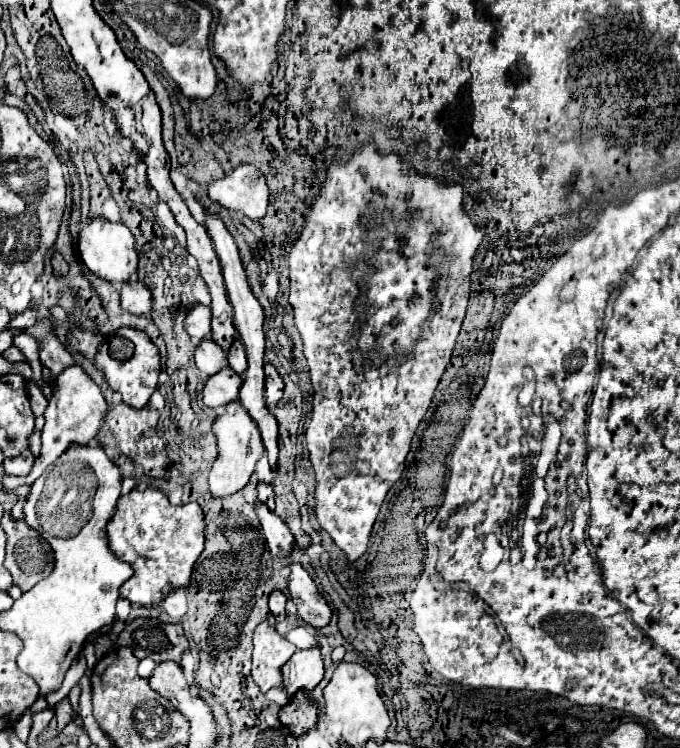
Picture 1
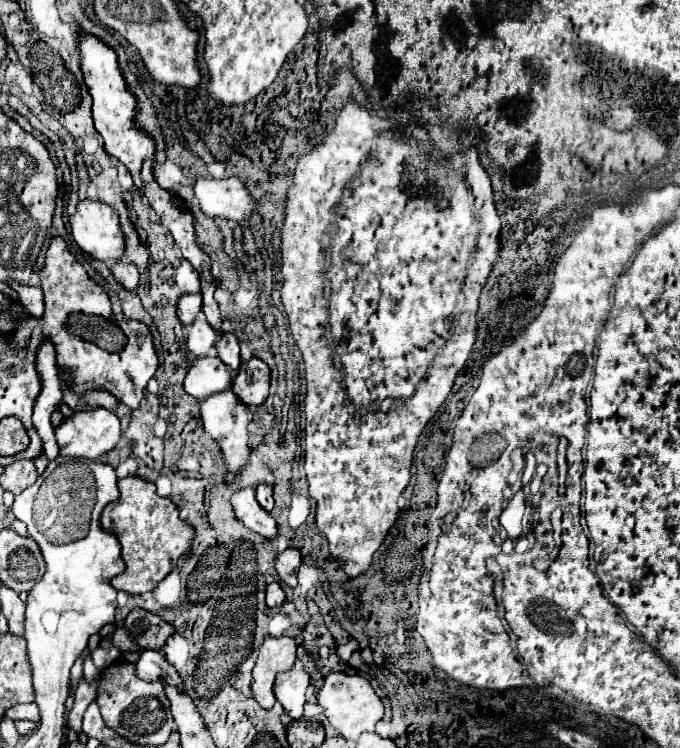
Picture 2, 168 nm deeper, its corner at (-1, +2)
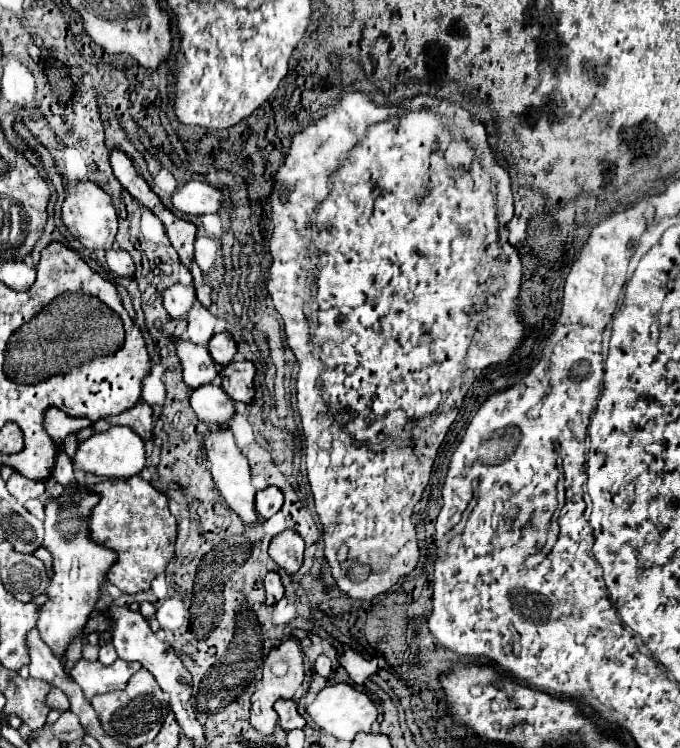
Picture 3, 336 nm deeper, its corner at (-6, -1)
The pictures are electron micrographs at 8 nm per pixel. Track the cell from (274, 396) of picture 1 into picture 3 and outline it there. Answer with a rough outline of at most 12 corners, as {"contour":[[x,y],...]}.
{"contour":[[230,362],[220,370],[224,392],[250,404],[254,398],[252,362]]}

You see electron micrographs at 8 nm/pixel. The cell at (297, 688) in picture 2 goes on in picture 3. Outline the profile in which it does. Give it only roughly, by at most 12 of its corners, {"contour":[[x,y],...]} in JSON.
{"contour":[[294,700],[276,702],[278,726],[290,732],[304,728]]}

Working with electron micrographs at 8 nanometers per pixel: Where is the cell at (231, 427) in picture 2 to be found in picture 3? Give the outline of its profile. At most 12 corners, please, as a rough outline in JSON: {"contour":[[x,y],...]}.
{"contour":[[218,382],[192,390],[190,406],[208,426],[224,426],[232,398]]}

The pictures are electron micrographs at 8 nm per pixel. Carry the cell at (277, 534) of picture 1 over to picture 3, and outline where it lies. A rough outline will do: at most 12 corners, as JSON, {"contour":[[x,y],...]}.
{"contour":[[230,426],[204,440],[214,486],[244,520],[258,520],[250,466]]}

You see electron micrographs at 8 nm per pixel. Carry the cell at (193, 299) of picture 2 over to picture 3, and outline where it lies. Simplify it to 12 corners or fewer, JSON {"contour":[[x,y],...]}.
{"contour":[[194,286],[164,290],[162,306],[172,318],[184,318],[194,302]]}

